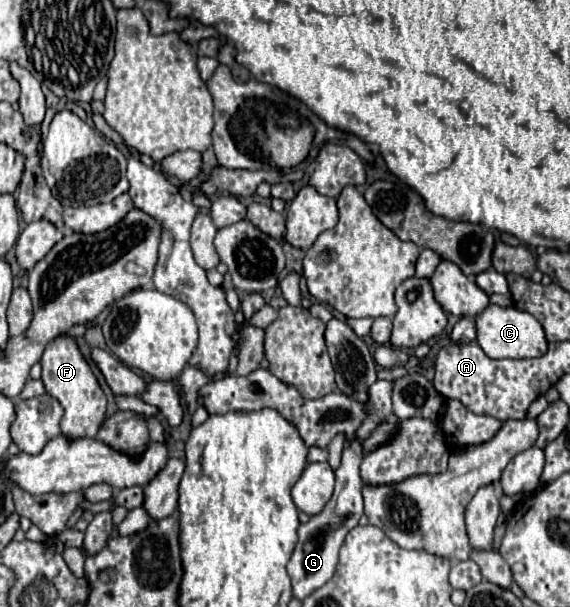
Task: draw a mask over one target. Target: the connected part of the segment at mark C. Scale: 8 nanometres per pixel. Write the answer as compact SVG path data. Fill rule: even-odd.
M489 305L483 313L477 315L477 343L491 359L527 359L541 357L547 353L547 339L541 323L515 307L499 307Z

